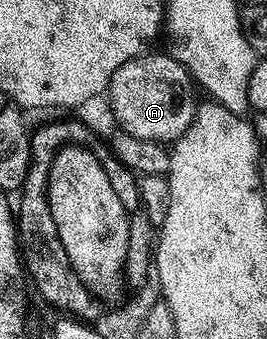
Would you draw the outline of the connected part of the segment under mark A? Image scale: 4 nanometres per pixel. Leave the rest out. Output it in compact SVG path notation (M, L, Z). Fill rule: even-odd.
M145 53L123 63L108 82L106 99L112 102L115 126L134 138L148 139L163 145L175 144L186 133L198 106L192 100L194 80L171 54Z

